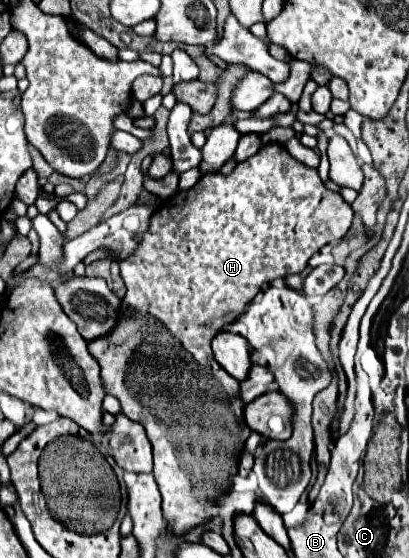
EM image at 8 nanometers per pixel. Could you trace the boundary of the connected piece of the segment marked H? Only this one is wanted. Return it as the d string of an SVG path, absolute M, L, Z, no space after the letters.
M270 142L264 144L260 148L260 152L256 152L254 156L250 156L244 162L238 162L236 168L230 174L220 174L220 172L210 172L204 174L190 190L178 190L172 198L164 200L158 210L154 212L148 230L142 234L142 240L138 242L134 254L130 254L126 260L120 260L120 274L124 284L128 286L126 298L122 300L122 308L132 308L132 316L124 316L118 320L118 324L112 328L110 334L94 338L88 342L88 350L94 356L94 360L100 364L100 378L104 388L108 390L110 396L118 398L122 412L130 418L136 420L144 426L148 440L152 444L154 450L154 478L156 484L160 488L162 494L162 512L166 522L172 526L172 530L176 534L184 534L188 532L192 526L206 522L208 518L212 518L212 514L204 512L204 506L210 502L214 504L214 500L224 494L224 490L230 486L230 476L236 474L236 466L238 466L238 456L244 448L244 440L250 434L250 428L244 422L244 402L238 396L238 380L230 378L224 368L220 368L220 364L214 360L212 352L210 352L210 340L216 336L216 332L224 330L226 324L230 324L232 320L236 320L246 304L262 290L262 286L266 282L272 282L276 278L284 278L286 274L298 274L308 266L308 260L314 252L318 252L324 244L336 242L340 240L350 224L352 224L352 206L338 194L332 192L324 186L324 182L318 176L316 168L308 168L306 164L298 162L282 144Z

